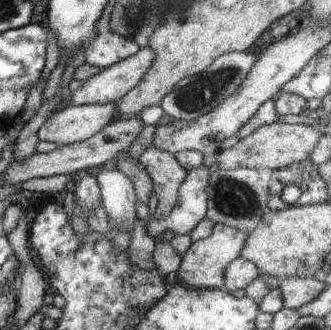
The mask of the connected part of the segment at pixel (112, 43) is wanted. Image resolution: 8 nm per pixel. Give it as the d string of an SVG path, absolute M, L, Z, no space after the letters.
M106 29L95 36L85 49L85 62L103 69L136 54L141 47L125 36Z

